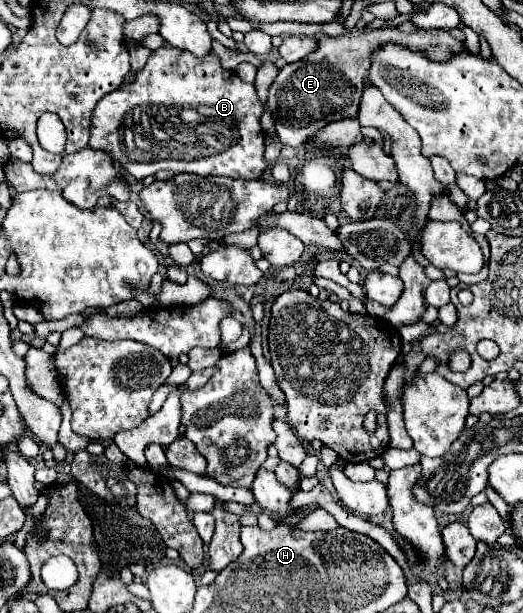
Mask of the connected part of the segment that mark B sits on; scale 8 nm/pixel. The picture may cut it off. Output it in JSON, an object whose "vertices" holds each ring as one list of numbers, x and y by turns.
{"vertices":[[161,47,161,49,153,51,147,65,141,71,137,71,133,83,105,95,105,99,101,99,95,105,93,115,91,115,91,141,89,141,89,147,95,149,95,151,109,153,113,157,113,161,117,161,135,179,143,179,143,177,153,175,153,173,157,173,161,169,171,171,171,173,197,173,197,175,203,175,203,177,205,175,225,175,225,177,231,177,231,179,261,179,263,173,271,167,263,157,263,153,265,153,265,133,263,133,261,123,259,123,261,113,263,113,263,105,261,105,261,101,257,97,255,87,249,85,249,83,243,83,235,71,225,71,217,63,217,55,207,53,205,57,195,57,193,53,181,51,177,47]]}

